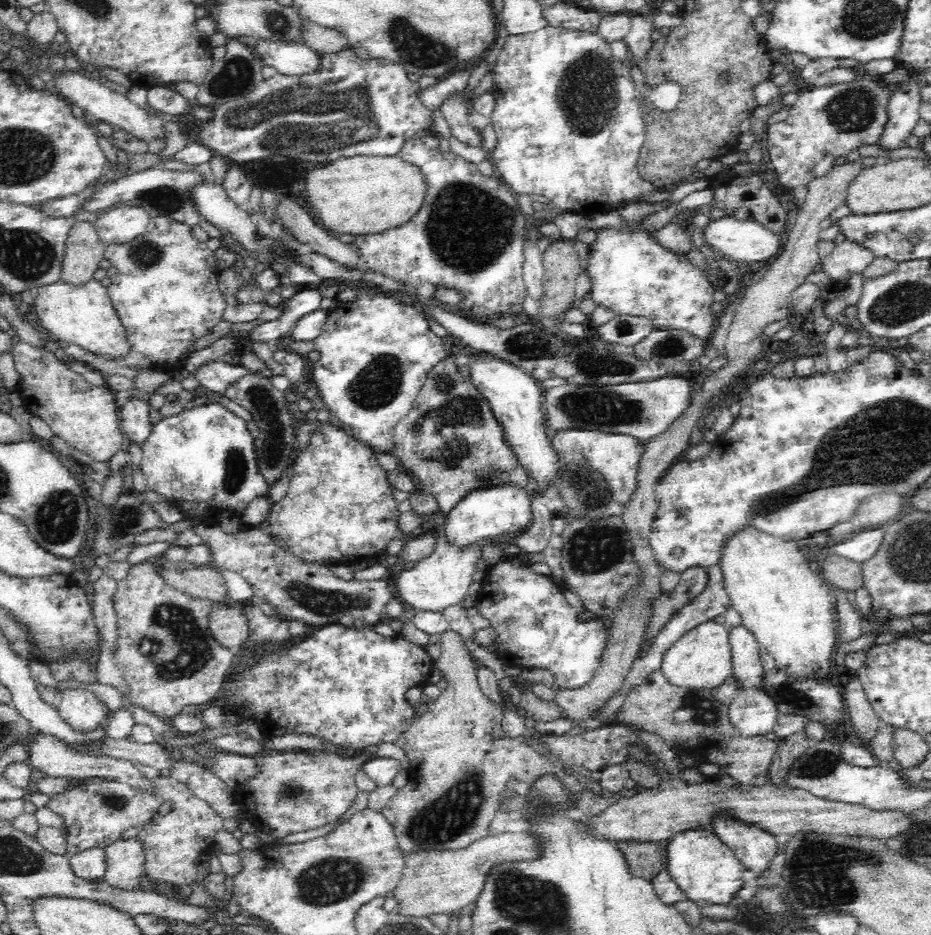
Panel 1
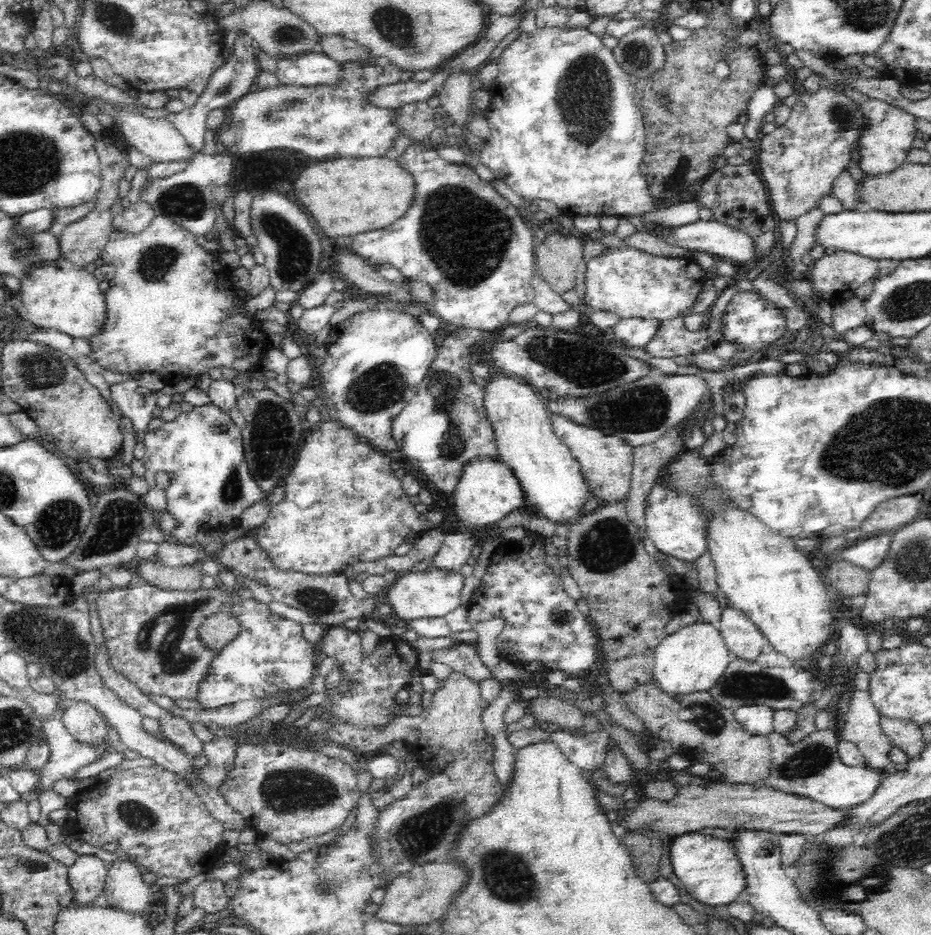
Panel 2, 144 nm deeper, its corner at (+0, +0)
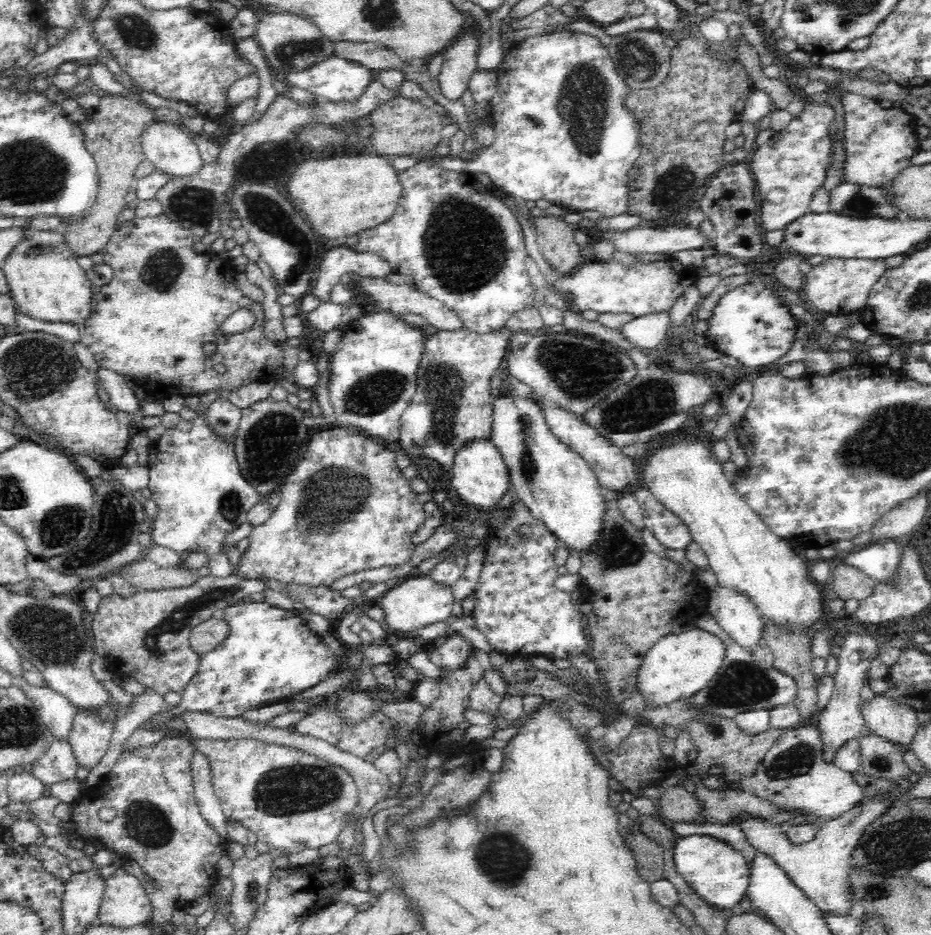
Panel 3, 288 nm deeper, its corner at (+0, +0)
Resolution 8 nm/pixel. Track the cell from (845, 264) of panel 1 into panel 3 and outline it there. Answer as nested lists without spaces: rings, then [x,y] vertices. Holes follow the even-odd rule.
[[[826,258],[822,264],[812,266],[812,270],[808,270],[808,274],[804,274],[806,284],[802,288],[802,296],[806,298],[810,310],[824,310],[830,314],[862,310],[868,302],[872,286],[884,272],[888,272],[884,268],[884,260]]]

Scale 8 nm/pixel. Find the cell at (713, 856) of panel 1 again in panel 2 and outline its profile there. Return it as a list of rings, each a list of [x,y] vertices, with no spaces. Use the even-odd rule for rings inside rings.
[[[684,834],[668,842],[670,860],[678,882],[688,890],[692,898],[708,906],[722,906],[734,900],[742,900],[748,886],[748,878],[742,862],[738,860],[732,844],[728,840],[710,836],[710,834]]]

